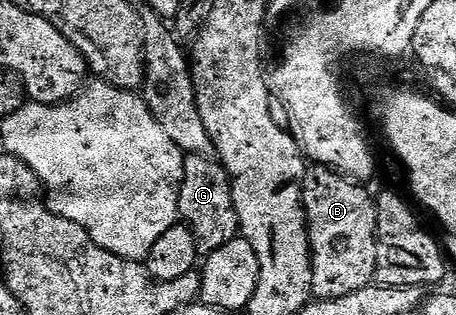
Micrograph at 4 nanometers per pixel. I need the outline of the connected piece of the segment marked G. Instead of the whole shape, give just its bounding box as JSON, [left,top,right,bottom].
[179,154,240,255]

